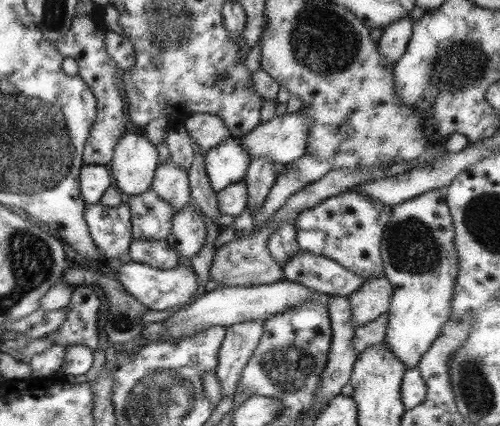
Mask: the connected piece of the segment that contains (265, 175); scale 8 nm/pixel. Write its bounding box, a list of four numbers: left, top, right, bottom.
[243,157,276,215]

